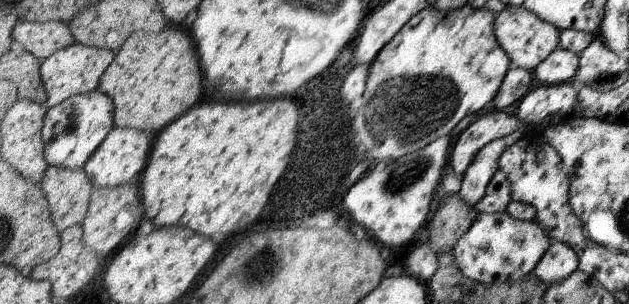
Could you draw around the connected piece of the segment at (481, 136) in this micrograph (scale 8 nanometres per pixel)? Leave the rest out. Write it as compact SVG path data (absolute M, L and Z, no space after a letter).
M503 111L479 117L459 135L459 139L451 151L451 172L461 179L465 174L465 169L473 163L475 155L487 143L511 135L519 127L523 127L531 133L540 134L538 125L534 125L533 128L531 124L521 122L515 115L507 115Z

